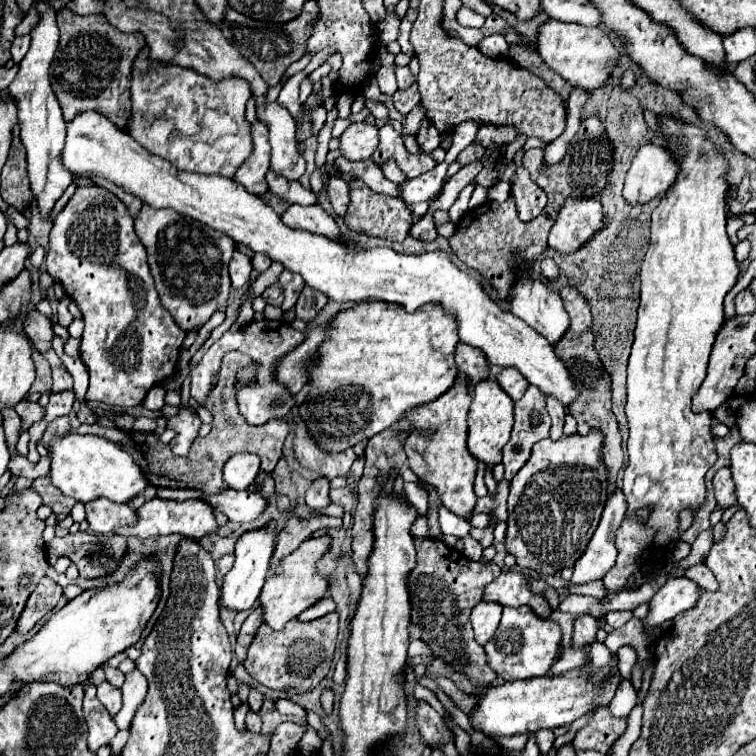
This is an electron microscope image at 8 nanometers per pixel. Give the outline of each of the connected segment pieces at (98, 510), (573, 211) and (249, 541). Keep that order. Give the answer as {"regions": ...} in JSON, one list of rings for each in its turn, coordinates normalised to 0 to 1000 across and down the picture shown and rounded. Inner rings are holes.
{"regions":[[[[138,657],[114,665],[114,689],[124,705],[148,705],[156,697],[177,697],[180,684],[180,676],[169,668],[148,665]]],[[[749,261],[725,312],[725,325],[754,335],[796,298],[796,271],[786,261]]],[[[357,689],[352,697],[325,702],[315,710],[312,726],[310,726],[312,742],[310,742],[310,750],[299,758],[296,774],[294,774],[294,800],[299,800],[302,806],[310,806],[310,808],[320,808],[320,806],[331,806],[339,798],[339,792],[347,782],[347,774],[357,758],[357,739],[362,734],[365,716],[368,716],[365,689]]]]}

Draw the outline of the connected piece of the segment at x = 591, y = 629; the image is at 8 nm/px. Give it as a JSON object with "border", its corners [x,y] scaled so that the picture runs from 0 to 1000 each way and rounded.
{"border":[[[772,811],[767,816],[762,816],[759,821],[759,837],[757,837],[757,856],[767,858],[778,866],[778,874],[772,877],[772,882],[780,882],[780,853],[788,848],[788,819],[780,811]]]}

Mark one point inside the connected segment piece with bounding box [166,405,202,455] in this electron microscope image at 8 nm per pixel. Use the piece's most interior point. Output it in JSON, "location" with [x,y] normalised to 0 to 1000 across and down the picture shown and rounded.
{"location":[246,562]}

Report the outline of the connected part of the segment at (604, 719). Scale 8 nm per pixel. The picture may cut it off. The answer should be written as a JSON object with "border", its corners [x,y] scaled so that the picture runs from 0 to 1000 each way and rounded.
{"border":[[[794,935],[786,940],[783,954],[770,962],[759,975],[759,988],[783,991],[791,996],[804,996],[812,978],[817,978],[828,964],[831,951],[812,948],[804,935]]]}

